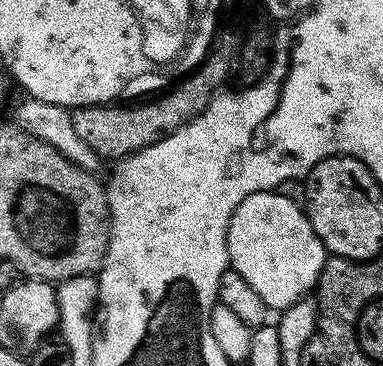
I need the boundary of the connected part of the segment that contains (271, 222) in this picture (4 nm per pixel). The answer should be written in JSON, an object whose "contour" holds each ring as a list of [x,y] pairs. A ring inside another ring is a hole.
{"contour":[[[274,191],[254,193],[240,203],[237,211],[233,211],[227,228],[227,260],[230,268],[235,269],[237,275],[241,275],[241,279],[245,279],[245,283],[249,283],[249,287],[261,295],[261,299],[265,299],[268,310],[282,311],[298,306],[306,298],[303,296],[316,288],[328,256],[317,231],[313,231],[309,223],[304,206],[293,199],[287,199]]]}

